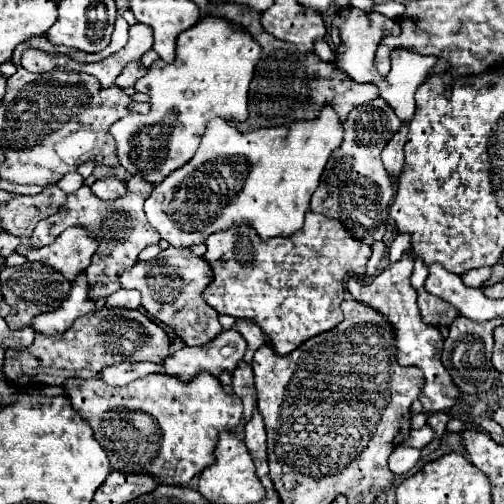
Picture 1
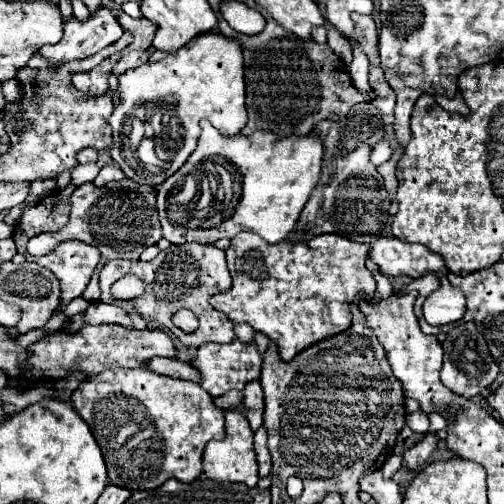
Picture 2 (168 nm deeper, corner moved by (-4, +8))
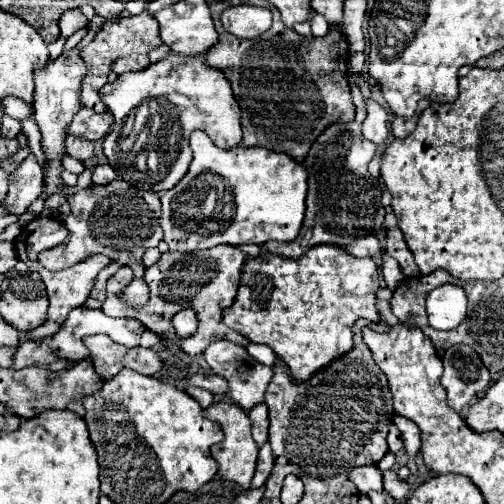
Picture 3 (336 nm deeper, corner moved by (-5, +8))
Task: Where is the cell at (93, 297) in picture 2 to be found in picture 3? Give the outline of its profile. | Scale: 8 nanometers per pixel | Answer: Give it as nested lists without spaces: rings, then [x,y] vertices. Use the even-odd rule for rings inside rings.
[[[114,180],[108,186],[88,186],[78,190],[68,198],[70,214],[66,216],[68,238],[58,244],[56,248],[48,248],[48,252],[40,252],[40,264],[48,270],[62,270],[90,254],[106,254],[112,264],[100,272],[96,278],[92,298],[104,300],[106,298],[106,280],[124,264],[132,266],[134,270],[144,270],[142,254],[146,248],[158,246],[162,240],[160,228],[160,198],[156,192],[134,188],[134,192],[126,190],[124,180]]]

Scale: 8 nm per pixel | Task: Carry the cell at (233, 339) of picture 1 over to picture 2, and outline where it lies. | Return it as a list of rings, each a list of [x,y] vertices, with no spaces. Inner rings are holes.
[[[239,340],[229,344],[203,344],[197,350],[197,358],[193,360],[195,368],[199,368],[201,374],[201,388],[207,390],[213,398],[225,394],[227,390],[243,390],[247,382],[257,380],[261,374],[263,358],[257,352],[255,344],[241,344]]]

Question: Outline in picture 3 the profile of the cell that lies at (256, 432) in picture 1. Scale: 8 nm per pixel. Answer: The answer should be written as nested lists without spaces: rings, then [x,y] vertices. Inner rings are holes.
[[[262,444],[260,446],[260,456],[258,456],[258,464],[256,464],[256,474],[254,474],[254,480],[252,480],[252,488],[260,488],[266,484],[270,472],[272,472],[272,466],[274,466],[274,456],[272,456],[272,450],[270,450],[270,444]]]

